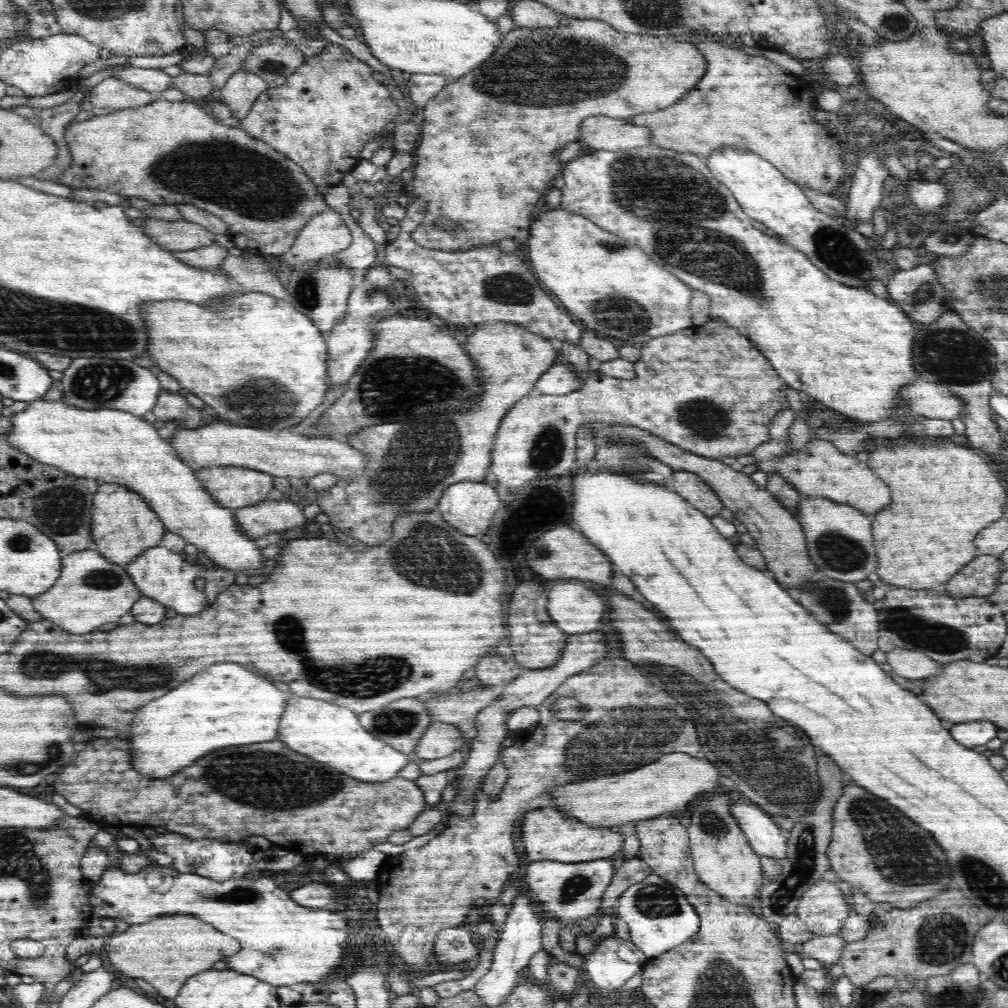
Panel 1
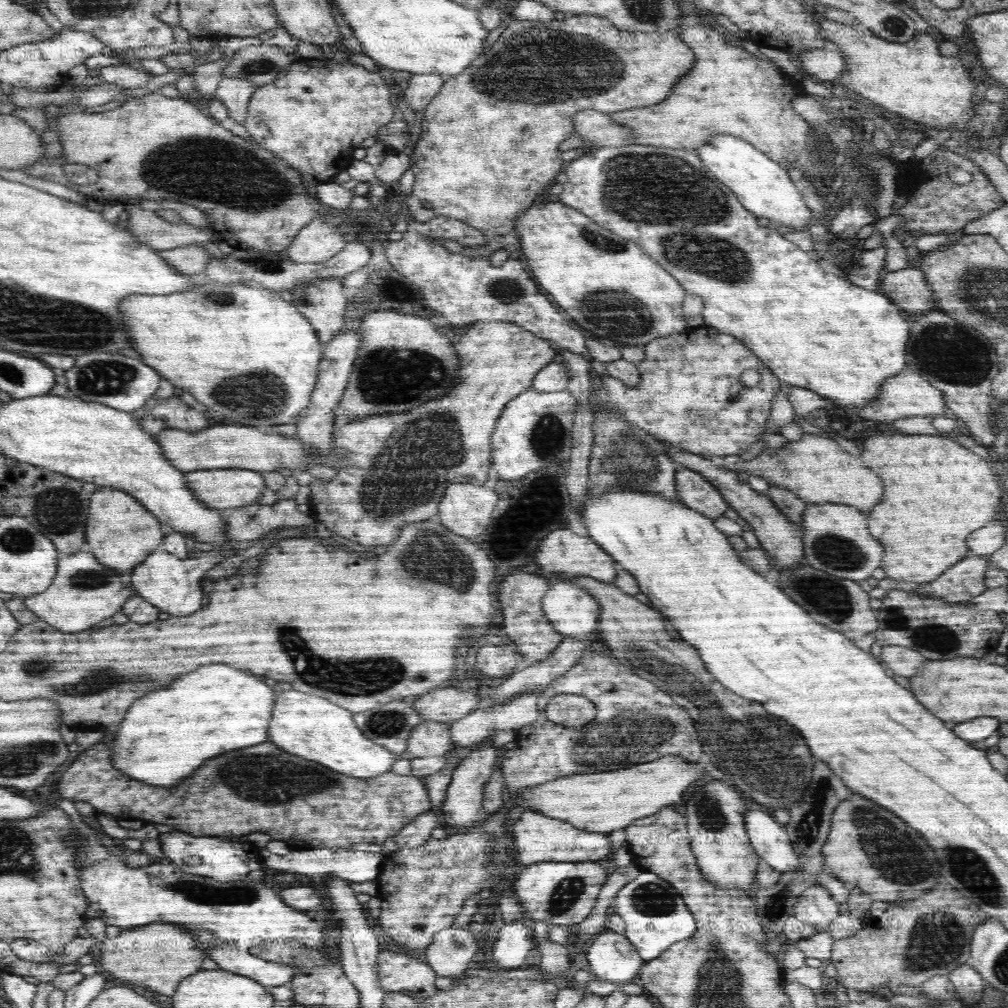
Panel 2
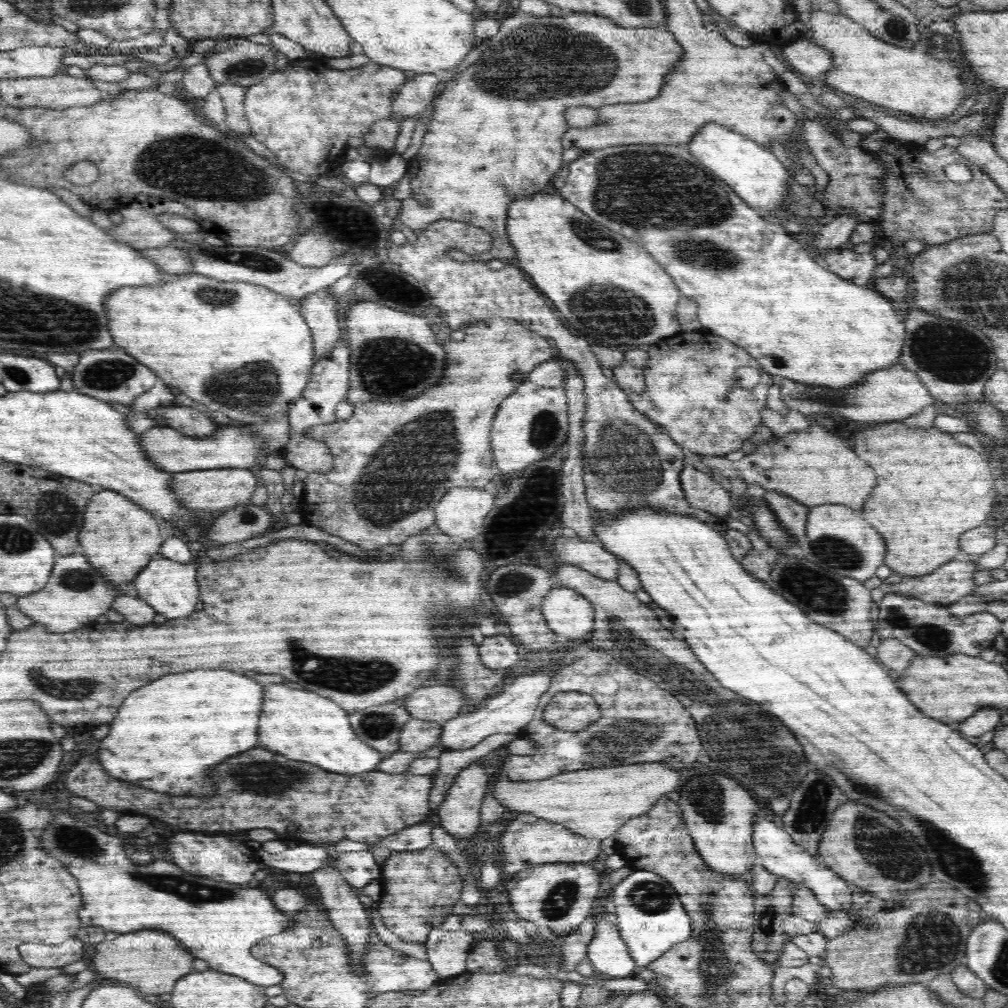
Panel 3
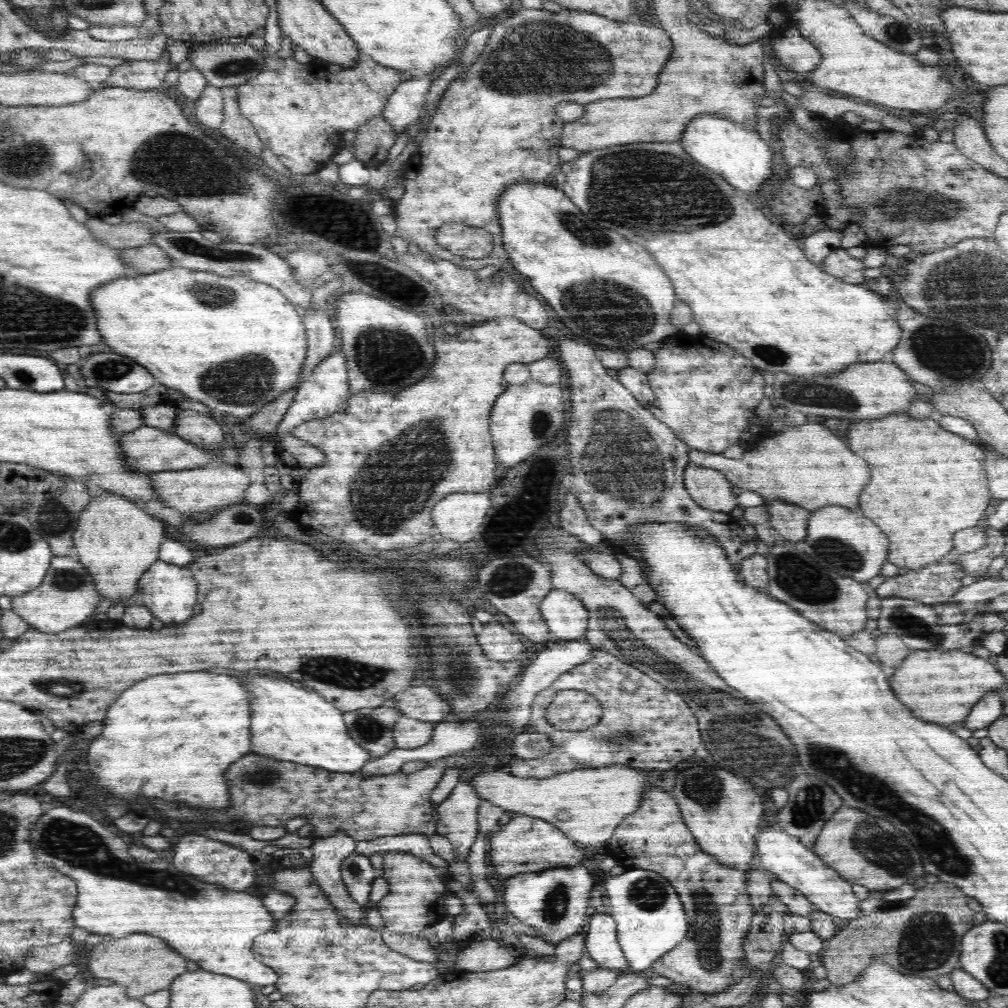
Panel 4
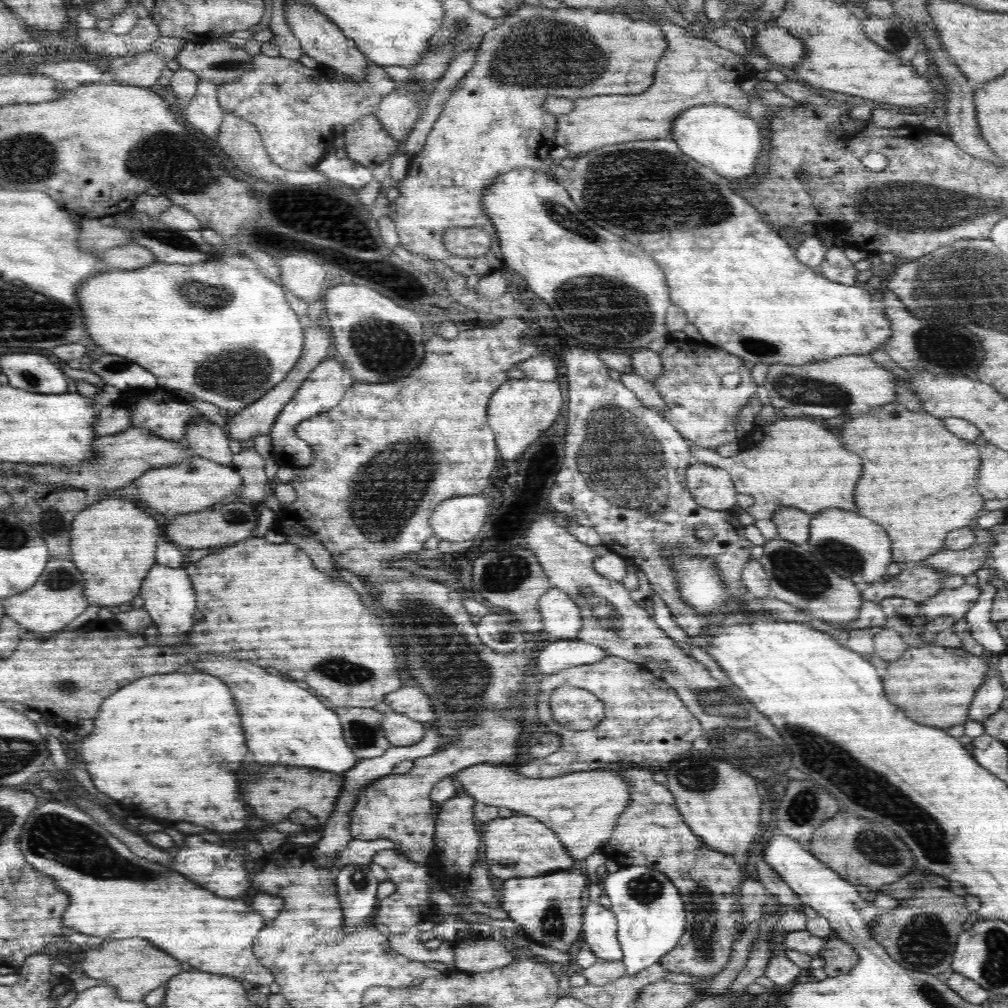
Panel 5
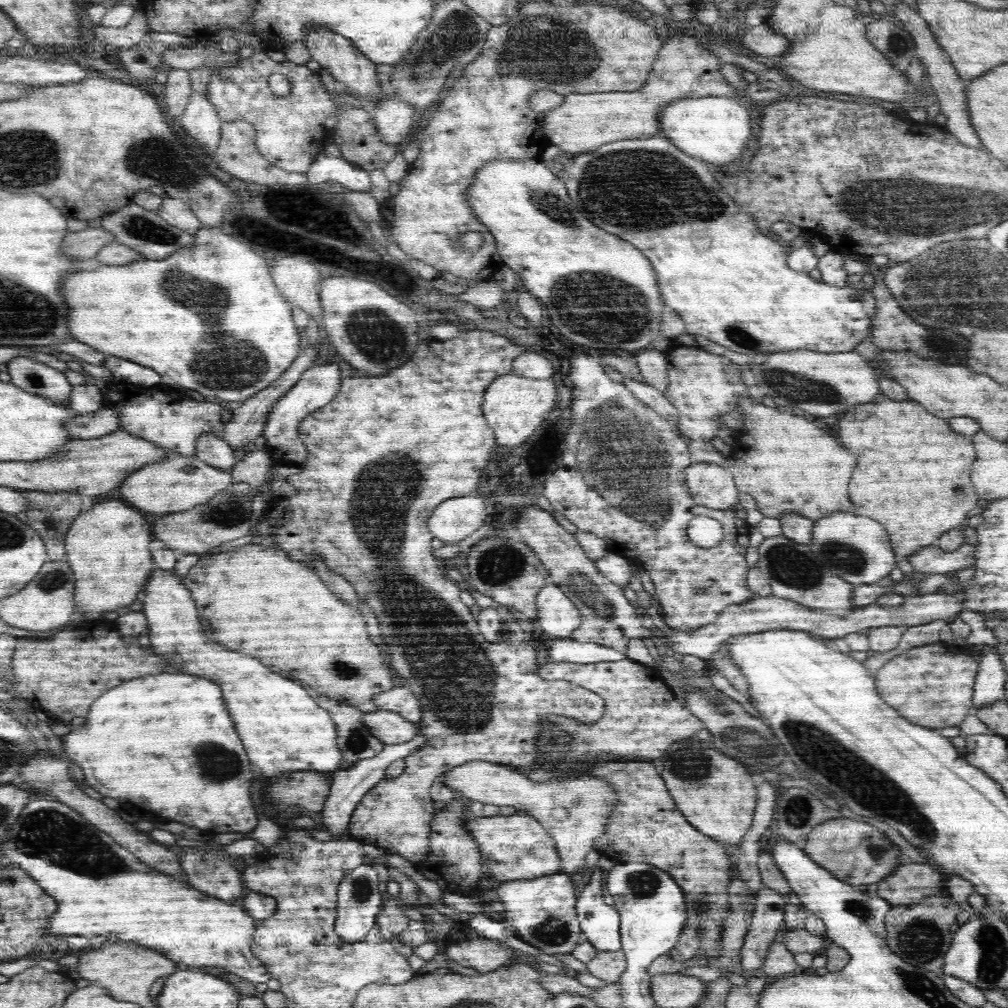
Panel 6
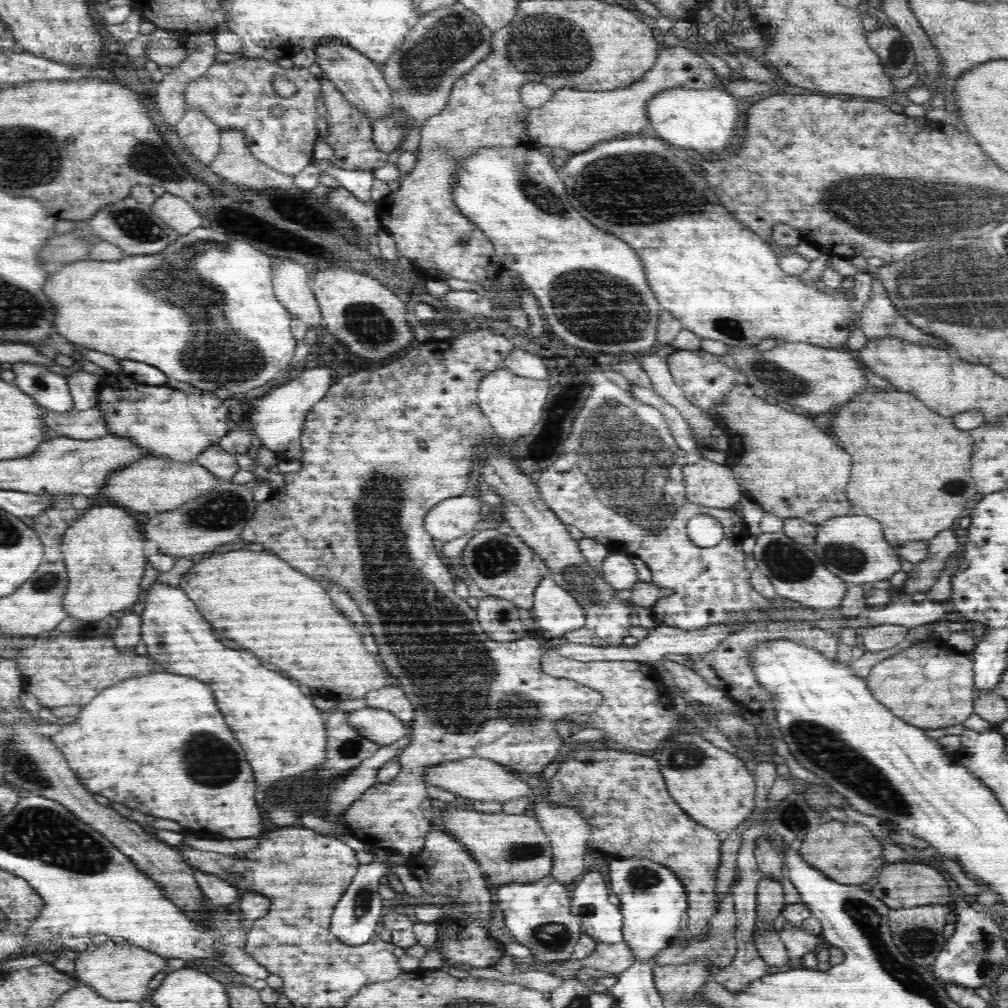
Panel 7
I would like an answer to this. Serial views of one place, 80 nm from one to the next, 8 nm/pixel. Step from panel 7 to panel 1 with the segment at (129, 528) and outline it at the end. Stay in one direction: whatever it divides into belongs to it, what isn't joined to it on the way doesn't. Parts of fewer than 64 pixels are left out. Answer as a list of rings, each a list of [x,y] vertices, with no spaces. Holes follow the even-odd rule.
[[[102,483],[94,493],[91,534],[96,551],[109,562],[114,562],[120,566],[134,562],[140,553],[144,553],[154,546],[159,546],[166,532],[166,527],[161,522],[160,517],[130,487]]]

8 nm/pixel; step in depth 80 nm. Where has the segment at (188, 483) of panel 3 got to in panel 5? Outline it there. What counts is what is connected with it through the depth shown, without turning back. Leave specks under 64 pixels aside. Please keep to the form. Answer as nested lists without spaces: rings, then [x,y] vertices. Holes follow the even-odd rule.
[[[198,455],[178,462],[174,466],[162,466],[153,468],[142,474],[142,478],[136,478],[133,481],[138,491],[138,498],[144,502],[146,506],[164,513],[166,510],[172,510],[176,514],[186,514],[186,512],[196,512],[196,510],[204,510],[208,506],[225,503],[226,496],[238,494],[241,490],[241,484],[244,479],[240,477],[237,470],[232,466],[224,466],[212,460],[204,460]]]

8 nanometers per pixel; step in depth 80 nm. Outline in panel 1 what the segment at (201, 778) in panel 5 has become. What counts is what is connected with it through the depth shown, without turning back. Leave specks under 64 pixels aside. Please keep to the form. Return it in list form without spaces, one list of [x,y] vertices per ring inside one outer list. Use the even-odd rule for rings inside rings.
[[[220,662],[216,666],[210,666],[208,670],[196,674],[194,678],[186,680],[182,686],[170,690],[166,696],[146,704],[136,714],[134,726],[132,726],[132,746],[134,746],[134,766],[148,776],[154,778],[166,778],[172,772],[192,764],[196,758],[218,750],[226,746],[242,746],[242,744],[254,744],[254,742],[270,742],[278,738],[278,724],[280,716],[284,714],[286,700],[290,694],[284,694],[278,690],[270,680],[250,672],[252,668],[238,666],[234,662]]]

